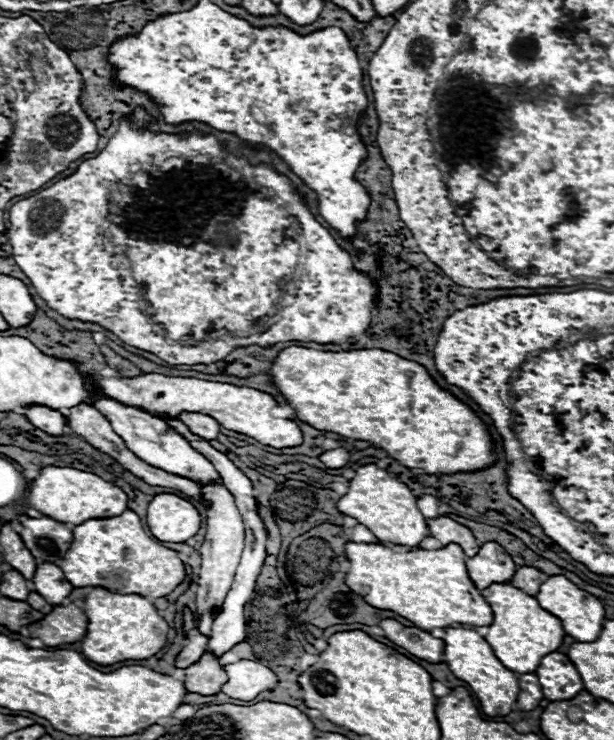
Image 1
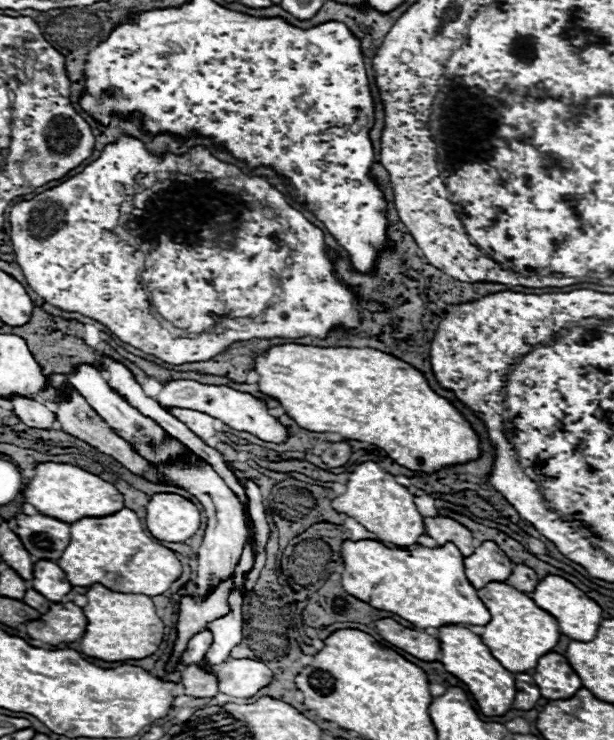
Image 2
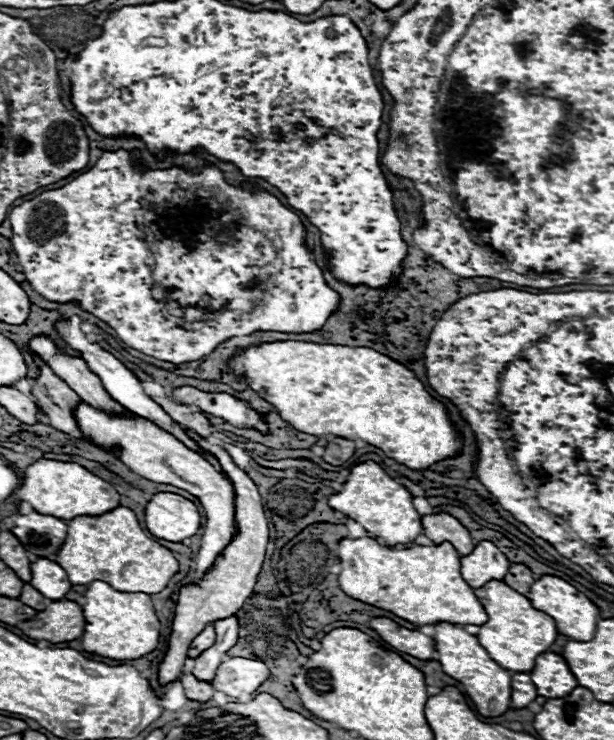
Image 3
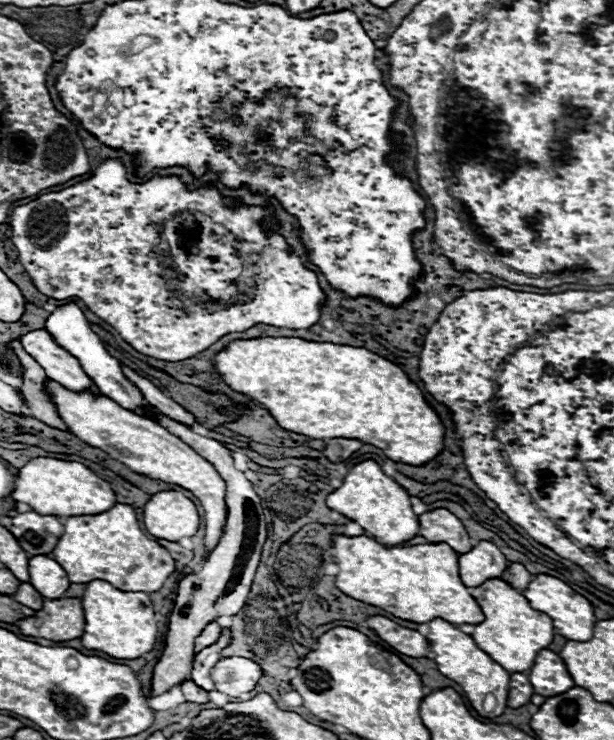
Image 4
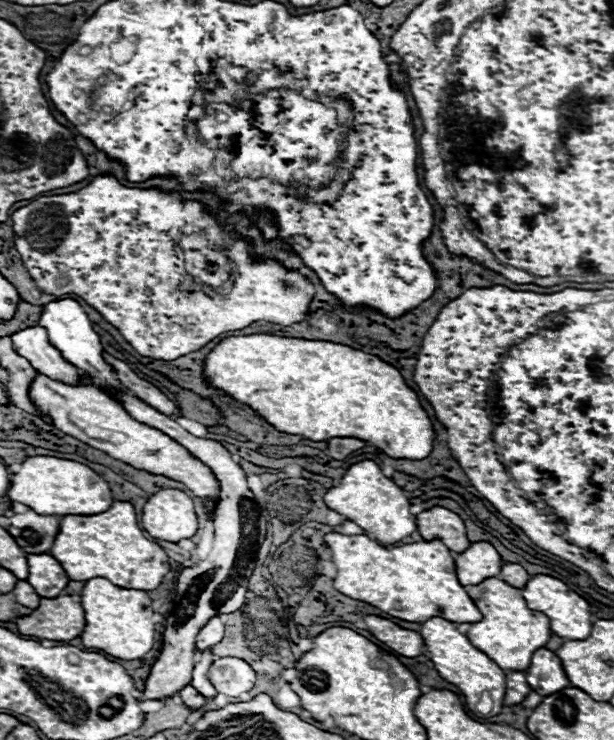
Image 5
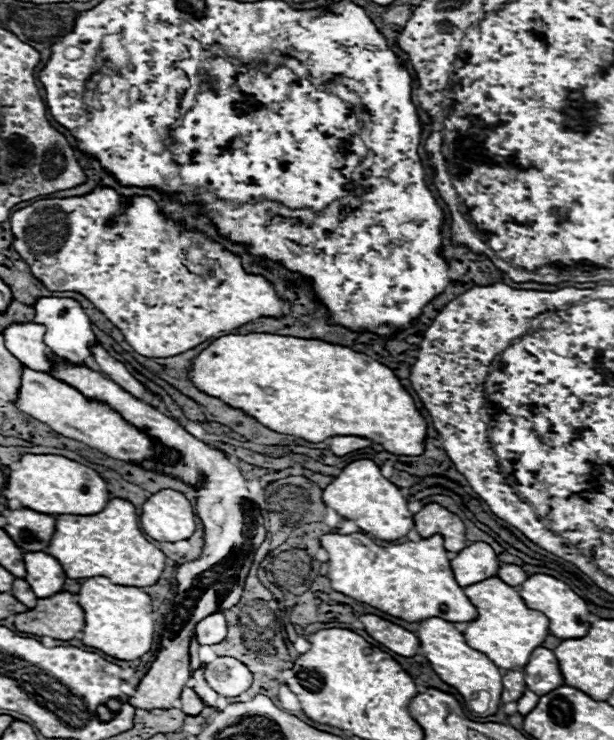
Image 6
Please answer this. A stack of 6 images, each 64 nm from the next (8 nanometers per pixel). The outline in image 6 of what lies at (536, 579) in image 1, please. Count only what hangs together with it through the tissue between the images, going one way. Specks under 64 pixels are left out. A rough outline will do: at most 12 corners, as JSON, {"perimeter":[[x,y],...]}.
{"perimeter":[[498,562],[496,576],[518,586],[528,574],[516,564]]}

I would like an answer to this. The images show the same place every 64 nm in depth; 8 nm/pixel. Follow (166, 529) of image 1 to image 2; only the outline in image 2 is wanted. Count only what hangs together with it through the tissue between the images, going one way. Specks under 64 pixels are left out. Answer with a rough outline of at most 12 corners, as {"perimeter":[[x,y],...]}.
{"perimeter":[[154,494],[146,526],[158,540],[184,542],[200,512],[178,494]]}

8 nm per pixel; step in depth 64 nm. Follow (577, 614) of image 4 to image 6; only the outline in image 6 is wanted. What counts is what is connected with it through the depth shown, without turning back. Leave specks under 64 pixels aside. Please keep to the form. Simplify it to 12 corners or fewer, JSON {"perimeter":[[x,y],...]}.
{"perimeter":[[532,574],[518,586],[556,638],[582,638],[596,616],[568,584]]}

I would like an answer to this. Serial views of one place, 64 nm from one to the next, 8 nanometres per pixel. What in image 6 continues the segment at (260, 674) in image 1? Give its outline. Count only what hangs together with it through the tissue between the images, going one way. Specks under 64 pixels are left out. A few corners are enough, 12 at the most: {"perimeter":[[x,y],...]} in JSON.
{"perimeter":[[220,656],[204,678],[220,696],[240,696],[252,672],[240,660]]}

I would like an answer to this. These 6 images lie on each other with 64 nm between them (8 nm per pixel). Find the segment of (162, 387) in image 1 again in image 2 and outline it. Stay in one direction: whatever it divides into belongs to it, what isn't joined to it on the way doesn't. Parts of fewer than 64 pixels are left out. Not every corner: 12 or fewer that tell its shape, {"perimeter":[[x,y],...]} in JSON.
{"perimeter":[[174,380],[156,400],[190,408],[266,442],[286,428],[264,402],[228,386]]}

